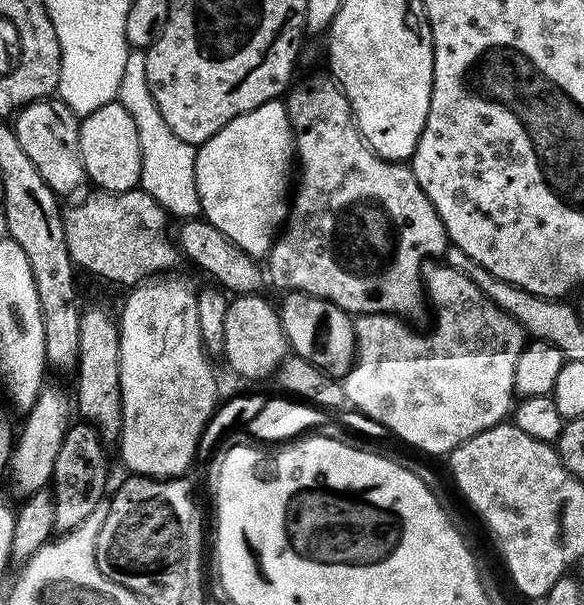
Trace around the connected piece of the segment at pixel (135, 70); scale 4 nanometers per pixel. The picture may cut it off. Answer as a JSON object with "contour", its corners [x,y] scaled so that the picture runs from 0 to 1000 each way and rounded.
{"contour":[[[223,84],[217,104],[211,111],[211,132],[204,137],[200,164],[231,202],[231,217],[238,217],[238,250],[241,251],[240,311],[259,322],[283,350],[305,362],[342,360],[344,331],[334,309],[334,263],[339,241],[320,236],[286,210],[272,177],[265,177],[265,162],[259,159],[259,144],[252,144],[252,104],[247,86]]]}

